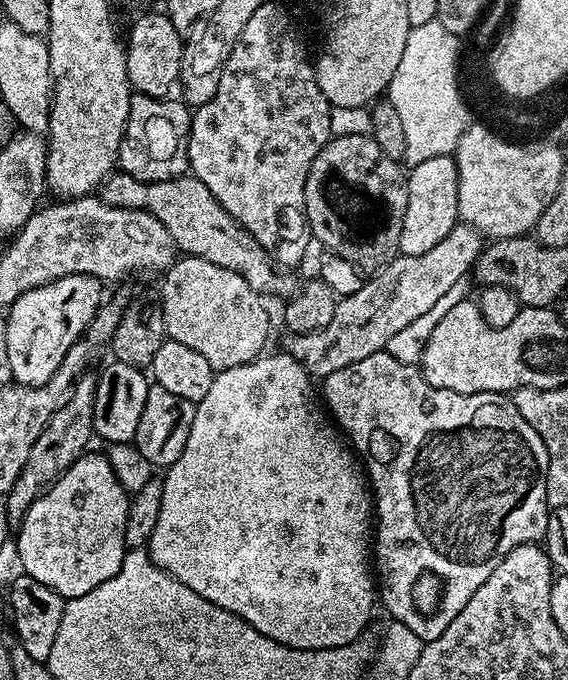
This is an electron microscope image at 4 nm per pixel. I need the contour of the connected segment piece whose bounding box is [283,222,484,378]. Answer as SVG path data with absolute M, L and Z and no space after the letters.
M458 222L433 249L422 255L397 256L385 264L354 294L341 297L330 326L312 332L291 333L284 342L285 353L293 356L313 377L323 378L344 369L370 354L385 349L390 338L428 313L454 286L475 267L484 249L484 240L469 224Z

